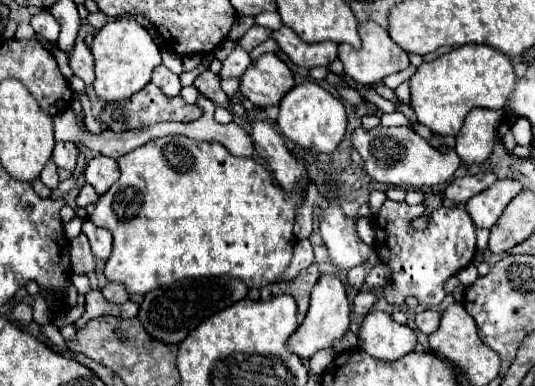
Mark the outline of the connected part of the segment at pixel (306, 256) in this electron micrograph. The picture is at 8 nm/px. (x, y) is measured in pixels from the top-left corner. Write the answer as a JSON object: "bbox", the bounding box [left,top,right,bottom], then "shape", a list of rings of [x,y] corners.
{"bbox":[273,239,313,283],"shape":[[[301,239],[301,241],[295,243],[293,259],[291,259],[287,271],[279,277],[279,281],[273,281],[273,283],[281,283],[281,281],[295,279],[295,275],[299,275],[299,271],[303,271],[311,263],[313,263],[313,245],[309,243],[309,239]]]}

